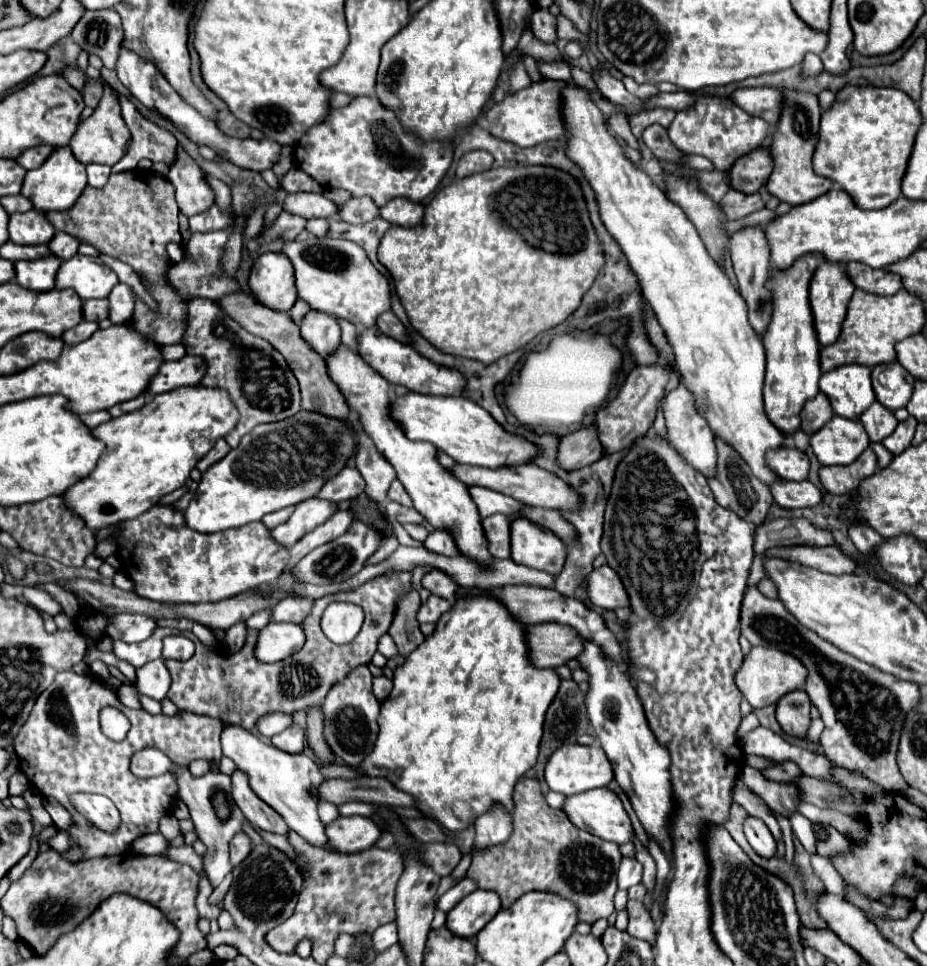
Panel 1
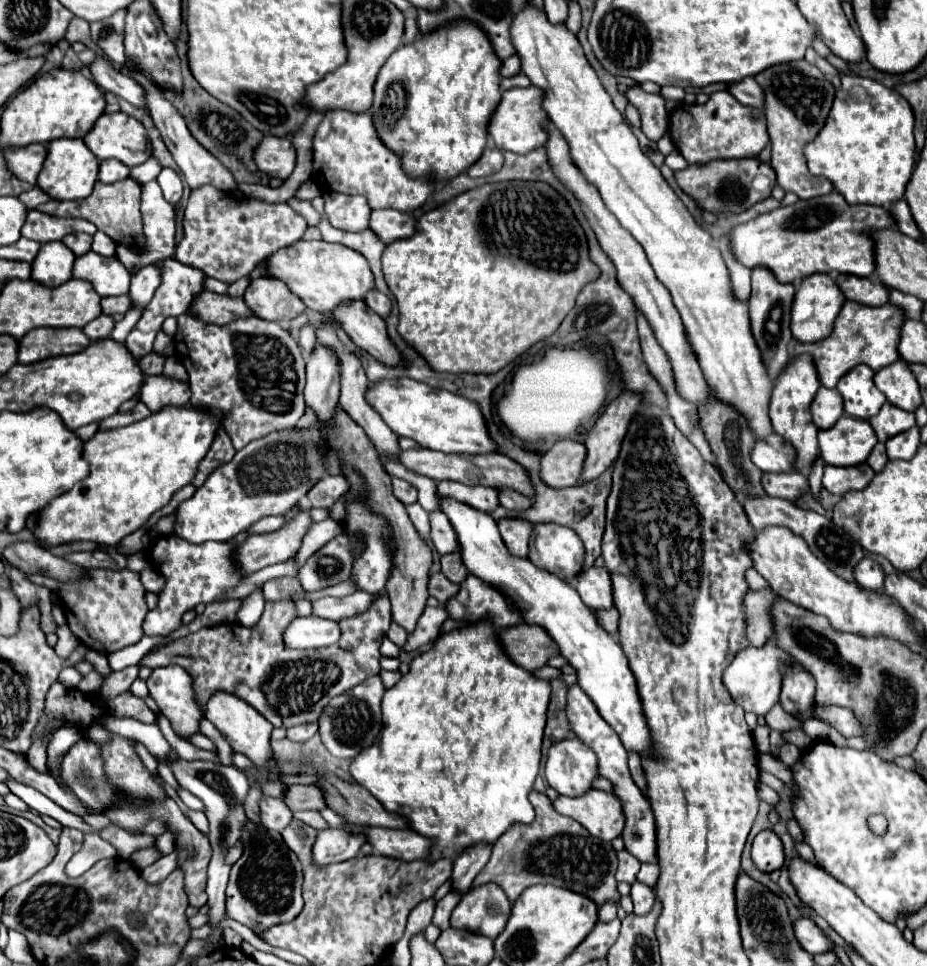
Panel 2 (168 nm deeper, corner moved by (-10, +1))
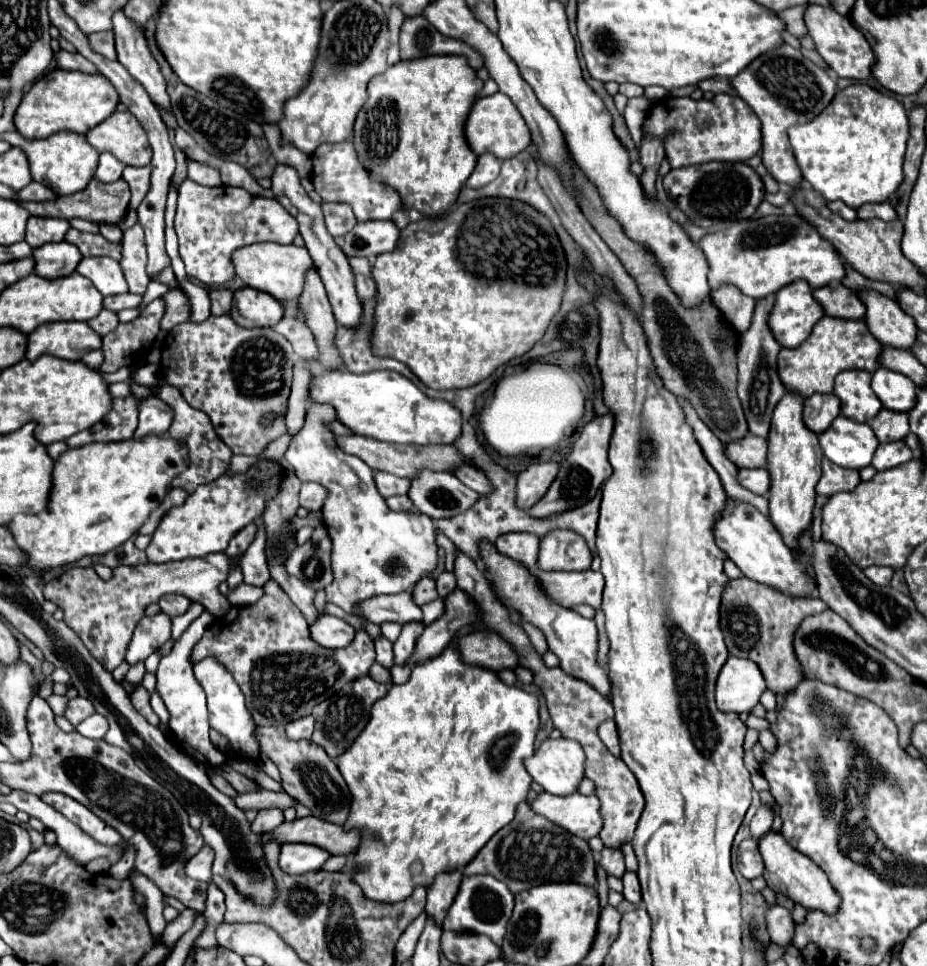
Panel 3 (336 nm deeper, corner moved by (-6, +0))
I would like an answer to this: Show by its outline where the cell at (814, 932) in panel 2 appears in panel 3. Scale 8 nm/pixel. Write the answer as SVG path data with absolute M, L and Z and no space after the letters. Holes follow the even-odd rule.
M769 907L765 913L765 923L767 923L767 931L771 941L775 941L777 945L789 945L791 937L793 937L793 919L791 919L791 911L787 911L785 907Z

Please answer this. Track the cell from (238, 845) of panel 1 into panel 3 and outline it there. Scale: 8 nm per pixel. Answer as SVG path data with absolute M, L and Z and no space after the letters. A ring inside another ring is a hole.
M203 845L201 851L187 861L187 867L185 867L187 875L189 875L191 879L197 879L197 881L211 881L213 857L215 857L215 853L211 851L211 847Z

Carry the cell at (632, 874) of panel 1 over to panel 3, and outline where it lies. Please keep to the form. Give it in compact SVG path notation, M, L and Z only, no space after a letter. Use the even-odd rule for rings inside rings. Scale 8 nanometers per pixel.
M605 847L601 851L601 861L603 869L609 873L609 875L615 875L615 877L621 877L625 873L625 861L623 861L623 853L619 849L611 849L611 847Z

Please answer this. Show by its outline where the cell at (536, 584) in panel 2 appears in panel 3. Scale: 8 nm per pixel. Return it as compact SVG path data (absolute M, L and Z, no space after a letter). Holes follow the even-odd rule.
M491 547L491 551L487 551L481 561L487 567L487 577L491 579L491 585L495 587L499 599L509 609L517 609L525 621L533 623L545 633L549 649L561 659L563 671L591 683L599 693L609 697L611 683L607 679L607 671L597 665L597 627L593 619L585 619L571 609L557 607L557 603L551 603L551 599L543 599L543 595L535 591L535 583L531 583L531 571L525 571L525 567L519 567L519 563L511 563L511 559L499 555L495 547Z

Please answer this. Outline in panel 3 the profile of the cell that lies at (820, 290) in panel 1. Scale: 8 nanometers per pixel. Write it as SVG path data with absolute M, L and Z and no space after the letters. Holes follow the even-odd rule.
M795 281L775 293L767 325L781 347L795 349L807 339L815 321L823 317L823 309L813 299L813 289L803 281Z

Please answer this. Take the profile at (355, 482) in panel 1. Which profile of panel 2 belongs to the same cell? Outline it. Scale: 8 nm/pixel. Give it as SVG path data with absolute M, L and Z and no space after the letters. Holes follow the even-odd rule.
M327 476L323 482L317 482L311 488L311 494L307 494L307 500L313 508L331 508L343 494L347 494L349 482L345 476Z

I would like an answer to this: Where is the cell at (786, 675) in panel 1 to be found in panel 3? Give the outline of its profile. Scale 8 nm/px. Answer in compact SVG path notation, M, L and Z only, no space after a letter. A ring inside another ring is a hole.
M729 657L717 677L717 707L719 711L749 713L759 703L765 687L763 675L755 663L749 659Z

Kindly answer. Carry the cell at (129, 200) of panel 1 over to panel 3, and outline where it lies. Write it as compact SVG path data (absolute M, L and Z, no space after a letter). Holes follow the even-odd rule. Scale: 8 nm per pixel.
M91 179L91 183L85 187L85 191L79 191L75 195L57 197L53 201L43 201L43 203L33 203L33 201L19 201L19 203L31 215L37 215L37 217L59 217L59 219L81 217L81 219L95 221L95 223L117 223L127 213L129 199L131 199L131 191L123 179L119 179L115 183L101 183L97 179ZM55 211L59 211L59 215L53 215Z

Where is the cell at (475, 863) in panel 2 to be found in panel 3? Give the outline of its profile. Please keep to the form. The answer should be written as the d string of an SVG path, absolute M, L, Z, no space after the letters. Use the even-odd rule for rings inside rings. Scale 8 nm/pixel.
M451 871L451 875L439 875L439 879L435 879L435 883L427 891L425 913L439 927L443 925L443 919L445 919L455 895L457 895L461 879L463 879L461 871Z

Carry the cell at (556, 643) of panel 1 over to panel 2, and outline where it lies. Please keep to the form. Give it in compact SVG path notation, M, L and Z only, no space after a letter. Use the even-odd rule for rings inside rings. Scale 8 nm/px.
M517 624L513 628L499 630L499 636L503 638L509 658L525 670L535 672L547 666L549 658L559 656L559 646L541 626Z

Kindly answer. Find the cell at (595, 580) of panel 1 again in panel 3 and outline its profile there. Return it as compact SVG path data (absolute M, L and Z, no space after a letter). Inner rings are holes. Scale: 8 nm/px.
M533 571L539 587L545 595L559 603L561 607L571 605L591 605L593 609L601 607L601 593L603 593L603 575L597 571Z

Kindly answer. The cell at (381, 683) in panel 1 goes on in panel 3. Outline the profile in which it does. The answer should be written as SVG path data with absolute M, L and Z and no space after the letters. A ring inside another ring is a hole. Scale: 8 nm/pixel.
M373 663L373 665L371 665L369 677L375 679L375 681L381 681L381 683L385 683L385 685L387 685L387 683L391 685L391 675L389 675L389 671L383 669L379 663Z

